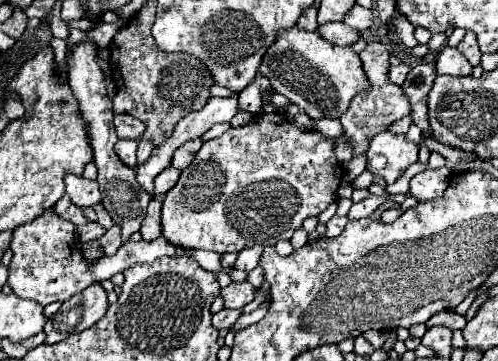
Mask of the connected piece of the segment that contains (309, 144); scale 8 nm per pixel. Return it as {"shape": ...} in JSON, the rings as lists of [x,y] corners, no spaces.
{"shape":[[[283,113],[255,115],[247,125],[227,129],[221,137],[209,139],[201,145],[201,149],[195,153],[195,163],[191,163],[191,167],[185,167],[181,171],[179,183],[175,183],[175,187],[171,191],[167,191],[167,197],[163,201],[163,217],[161,217],[163,237],[175,245],[181,245],[181,247],[207,249],[207,251],[215,251],[215,253],[219,253],[219,247],[253,247],[257,241],[262,241],[262,244],[271,241],[271,246],[274,246],[279,240],[290,240],[291,235],[303,225],[305,219],[317,217],[319,213],[323,213],[337,197],[337,189],[339,189],[343,171],[335,153],[333,153],[333,147],[335,145],[331,139],[325,139],[319,131],[297,129],[291,121],[287,121],[287,117]]]}

